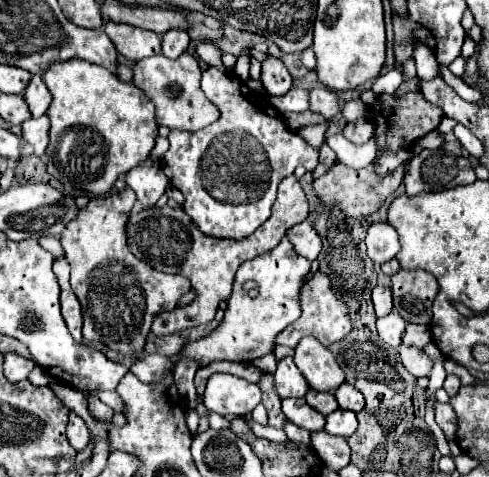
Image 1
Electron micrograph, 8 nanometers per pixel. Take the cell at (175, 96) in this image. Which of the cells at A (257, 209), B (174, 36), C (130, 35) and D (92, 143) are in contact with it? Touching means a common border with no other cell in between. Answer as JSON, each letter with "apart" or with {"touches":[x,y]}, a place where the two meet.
{"A":{"touches":[210,101]},"B":{"touches":[172,58]},"C":{"touches":[148,56]},"D":{"touches":[150,99]}}

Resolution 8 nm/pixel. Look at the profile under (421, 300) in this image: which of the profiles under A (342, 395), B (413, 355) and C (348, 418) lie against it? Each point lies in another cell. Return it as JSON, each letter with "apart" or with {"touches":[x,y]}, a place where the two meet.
{"A":"apart","B":"apart","C":"apart"}

